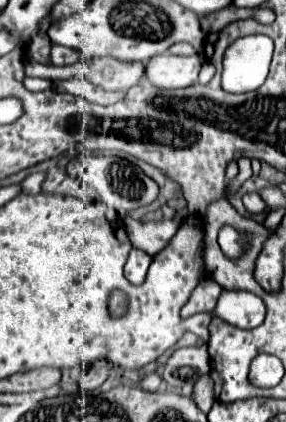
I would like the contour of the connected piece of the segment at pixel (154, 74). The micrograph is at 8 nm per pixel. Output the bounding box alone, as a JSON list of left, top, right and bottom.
[145,53,201,89]

